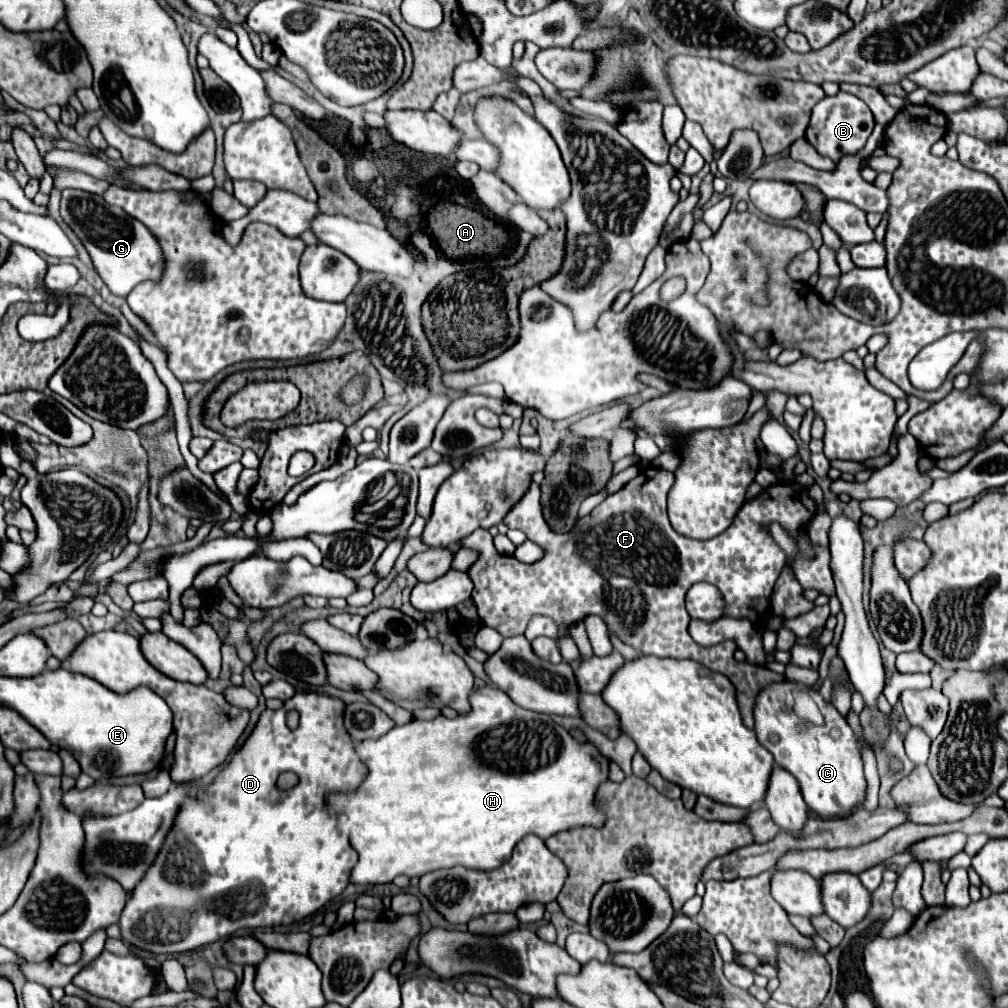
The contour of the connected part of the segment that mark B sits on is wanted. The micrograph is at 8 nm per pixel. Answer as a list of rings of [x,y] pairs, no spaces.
[[[839,92],[835,96],[827,96],[827,98],[823,98],[821,102],[815,104],[809,128],[805,132],[805,140],[821,156],[827,156],[837,164],[843,156],[853,156],[859,150],[863,150],[867,138],[873,132],[873,126],[875,126],[875,120],[873,120],[869,106],[853,94]]]

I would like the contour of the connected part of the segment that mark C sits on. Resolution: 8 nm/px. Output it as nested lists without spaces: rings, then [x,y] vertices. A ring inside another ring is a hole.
[[[781,682],[767,686],[755,704],[755,734],[763,748],[767,748],[775,764],[791,772],[799,786],[801,794],[811,812],[821,818],[849,818],[857,806],[863,806],[867,800],[867,780],[863,776],[863,758],[861,748],[857,746],[857,738],[847,724],[847,720],[829,706],[817,690],[809,690],[813,700],[817,702],[825,726],[805,724],[793,710],[793,684]]]

